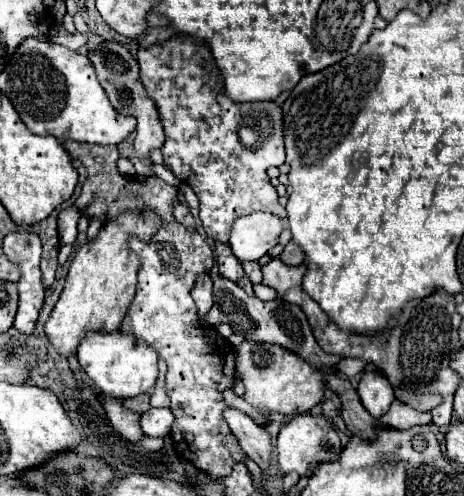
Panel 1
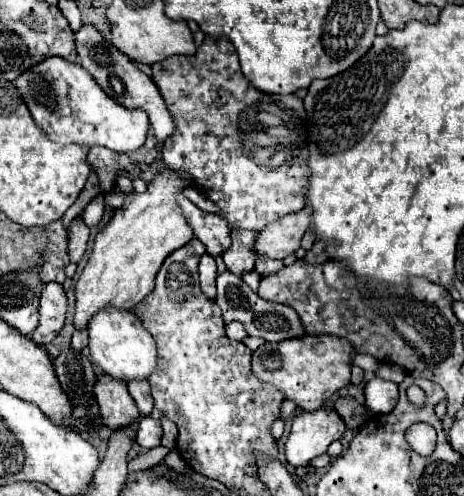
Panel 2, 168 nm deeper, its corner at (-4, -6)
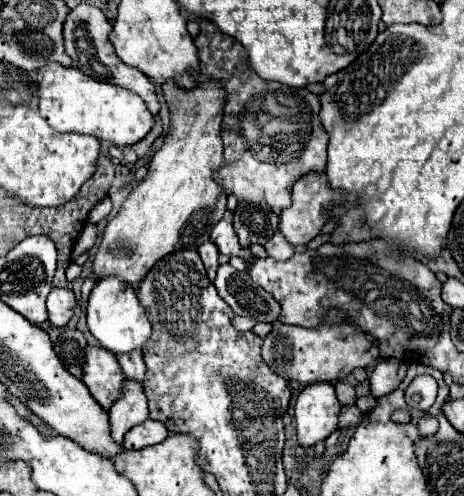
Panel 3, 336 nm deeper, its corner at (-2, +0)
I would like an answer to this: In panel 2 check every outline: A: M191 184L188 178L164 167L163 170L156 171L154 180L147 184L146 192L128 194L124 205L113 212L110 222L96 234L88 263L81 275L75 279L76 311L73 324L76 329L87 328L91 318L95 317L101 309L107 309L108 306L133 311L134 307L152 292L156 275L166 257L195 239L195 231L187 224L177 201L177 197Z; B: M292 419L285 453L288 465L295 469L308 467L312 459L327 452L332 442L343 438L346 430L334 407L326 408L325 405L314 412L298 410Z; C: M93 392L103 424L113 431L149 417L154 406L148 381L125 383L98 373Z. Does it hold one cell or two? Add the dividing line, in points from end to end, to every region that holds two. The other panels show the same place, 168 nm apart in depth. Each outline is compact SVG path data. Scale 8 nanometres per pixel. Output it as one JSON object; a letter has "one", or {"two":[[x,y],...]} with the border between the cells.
{"A":"one","B":"one","C":{"two":[[127,383],[128,393],[141,416]]}}

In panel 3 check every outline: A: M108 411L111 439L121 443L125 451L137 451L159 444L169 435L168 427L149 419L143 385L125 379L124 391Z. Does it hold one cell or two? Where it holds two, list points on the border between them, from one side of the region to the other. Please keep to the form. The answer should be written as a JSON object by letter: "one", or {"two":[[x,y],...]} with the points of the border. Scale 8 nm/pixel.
{"A":{"two":[[148,419],[134,425],[124,435],[122,444]]}}

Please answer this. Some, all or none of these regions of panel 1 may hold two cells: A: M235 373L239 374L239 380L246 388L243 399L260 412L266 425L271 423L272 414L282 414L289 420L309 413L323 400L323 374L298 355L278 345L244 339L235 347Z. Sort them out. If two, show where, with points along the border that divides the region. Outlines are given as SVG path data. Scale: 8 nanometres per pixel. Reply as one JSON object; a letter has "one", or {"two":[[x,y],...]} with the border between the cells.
{"A":"one"}

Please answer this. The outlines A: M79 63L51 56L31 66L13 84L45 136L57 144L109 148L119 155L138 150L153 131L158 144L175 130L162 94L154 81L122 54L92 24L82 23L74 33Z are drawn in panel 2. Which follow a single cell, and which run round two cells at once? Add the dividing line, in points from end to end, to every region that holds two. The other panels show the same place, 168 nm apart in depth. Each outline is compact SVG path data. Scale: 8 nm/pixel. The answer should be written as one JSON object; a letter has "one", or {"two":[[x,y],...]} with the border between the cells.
{"A":{"two":[[79,63],[119,103],[129,108],[141,108],[148,116],[150,129]]}}

